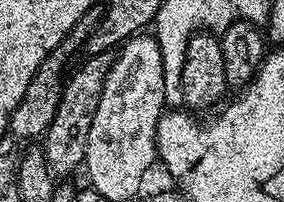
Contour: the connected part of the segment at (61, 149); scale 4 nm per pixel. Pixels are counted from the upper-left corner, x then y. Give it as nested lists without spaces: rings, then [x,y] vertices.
[[[110,52],[92,54],[87,57],[88,60],[81,69],[73,75],[71,73],[66,80],[55,119],[43,137],[43,152],[52,170],[71,169],[75,164],[78,166],[84,158],[91,124],[94,123],[96,108],[102,98],[103,83],[112,65],[112,58]]]

